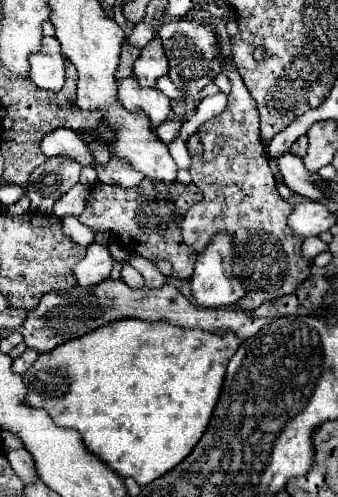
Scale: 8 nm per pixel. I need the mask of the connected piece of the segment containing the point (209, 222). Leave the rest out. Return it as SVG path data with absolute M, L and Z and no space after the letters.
M223 51L221 69L231 81L231 93L225 111L197 129L203 141L203 155L193 157L189 173L201 189L203 201L189 209L181 229L185 243L195 251L205 251L217 233L229 233L233 243L233 273L247 291L233 309L251 311L267 301L293 293L309 277L311 263L301 255L303 239L295 237L287 225L293 207L277 193L259 137L257 103L237 73L237 67Z

